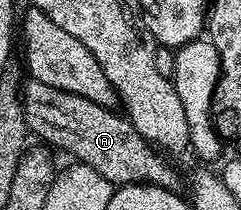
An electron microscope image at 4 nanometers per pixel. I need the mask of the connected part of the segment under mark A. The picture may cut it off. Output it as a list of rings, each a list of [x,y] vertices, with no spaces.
[[[31,78],[23,81],[20,105],[33,137],[41,136],[40,140],[53,149],[65,148],[72,158],[98,170],[98,174],[102,174],[102,178],[109,180],[112,185],[153,184],[159,188],[169,188],[175,193],[181,191],[180,176],[172,169],[168,161],[171,159],[144,140],[142,134],[134,130],[127,115],[119,111],[112,112],[116,110]]]

